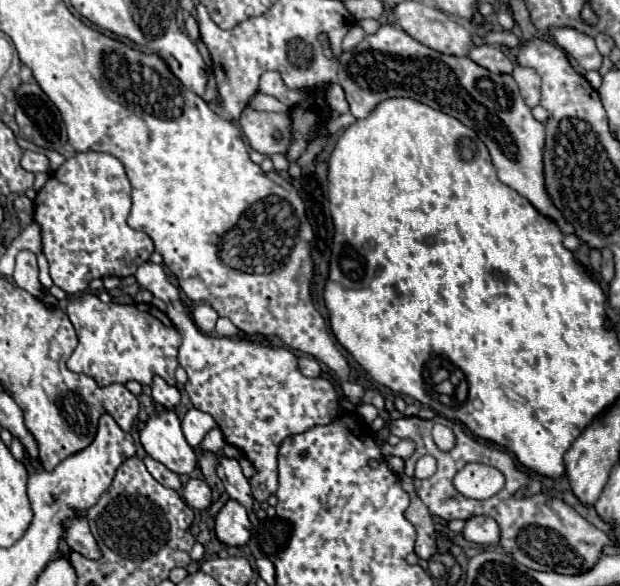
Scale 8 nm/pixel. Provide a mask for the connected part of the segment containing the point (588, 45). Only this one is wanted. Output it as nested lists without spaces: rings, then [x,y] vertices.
[[[553,28],[551,38],[567,52],[571,54],[585,70],[599,70],[603,56],[599,54],[595,40],[583,32],[577,32],[575,28]]]

